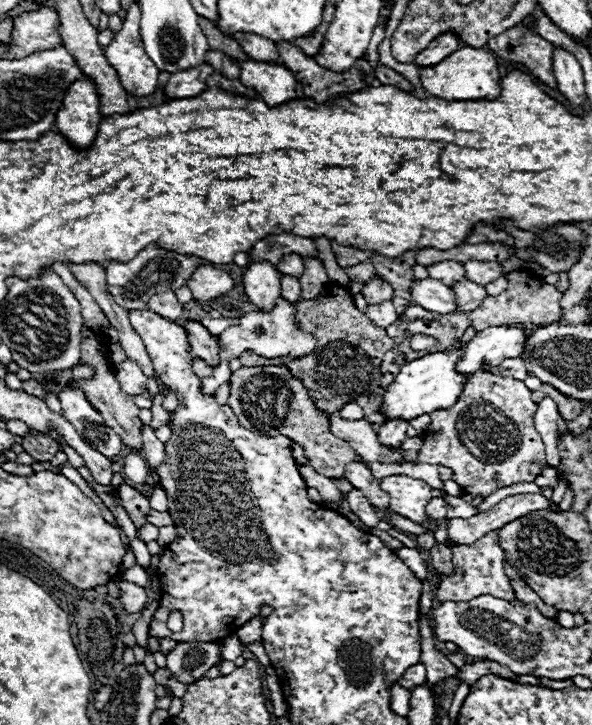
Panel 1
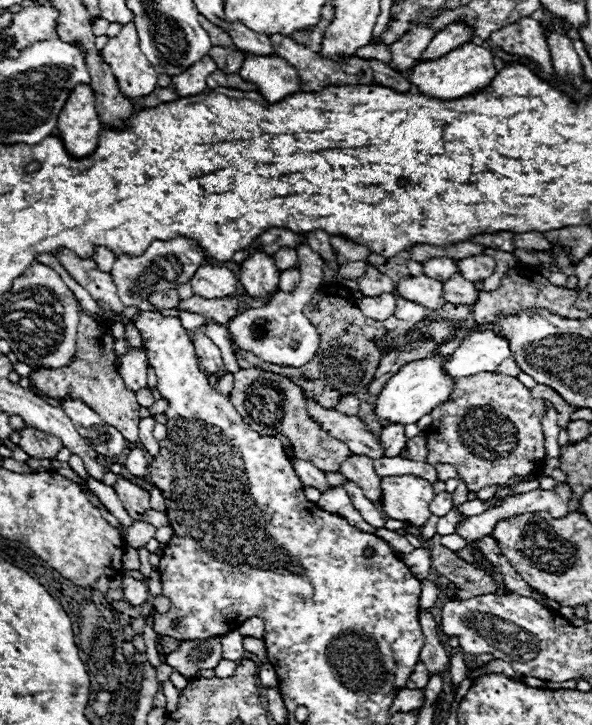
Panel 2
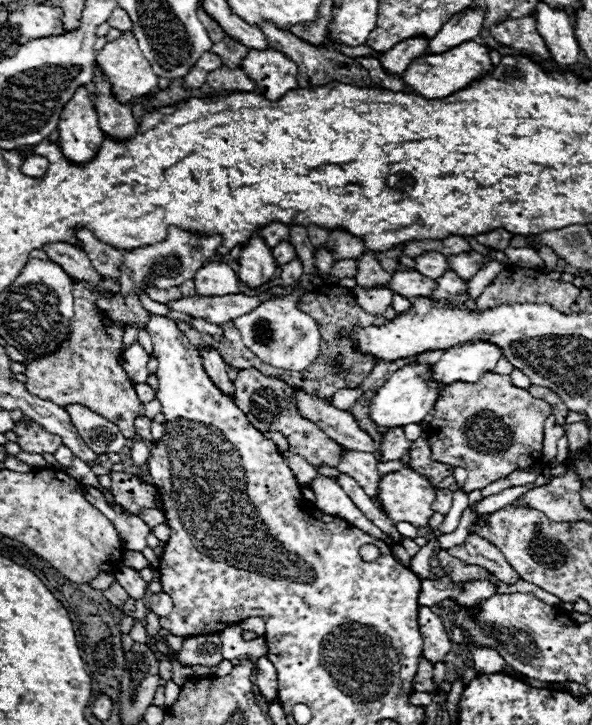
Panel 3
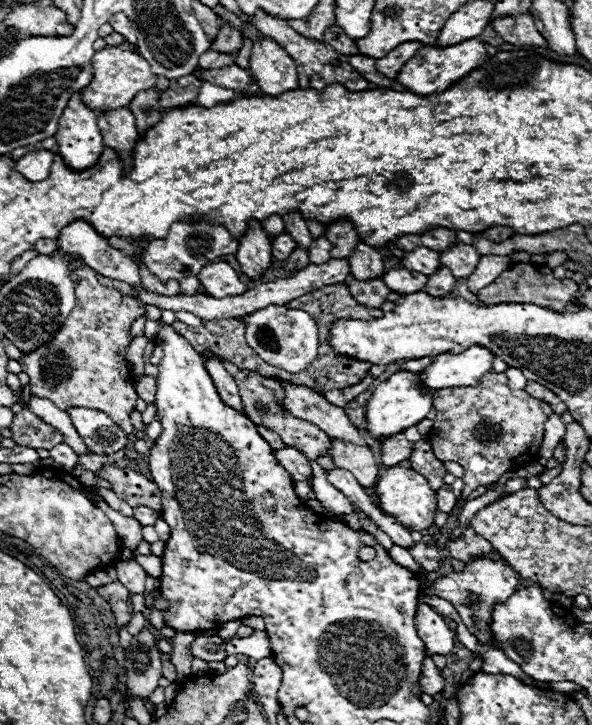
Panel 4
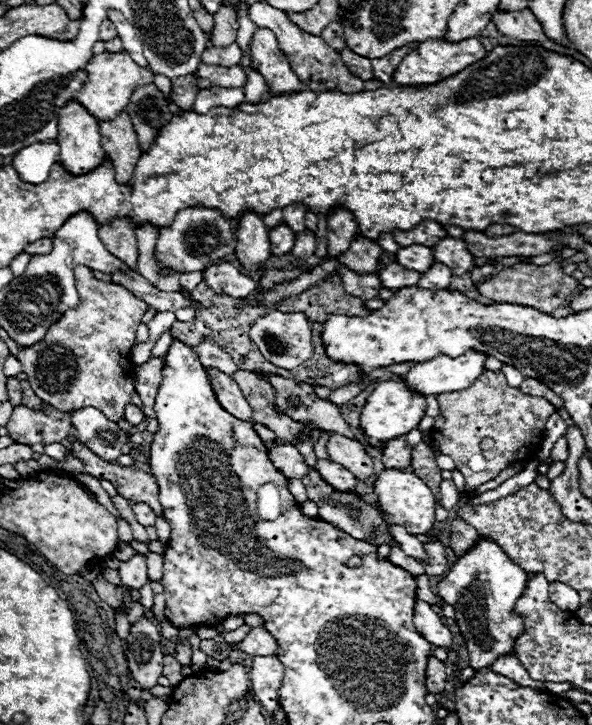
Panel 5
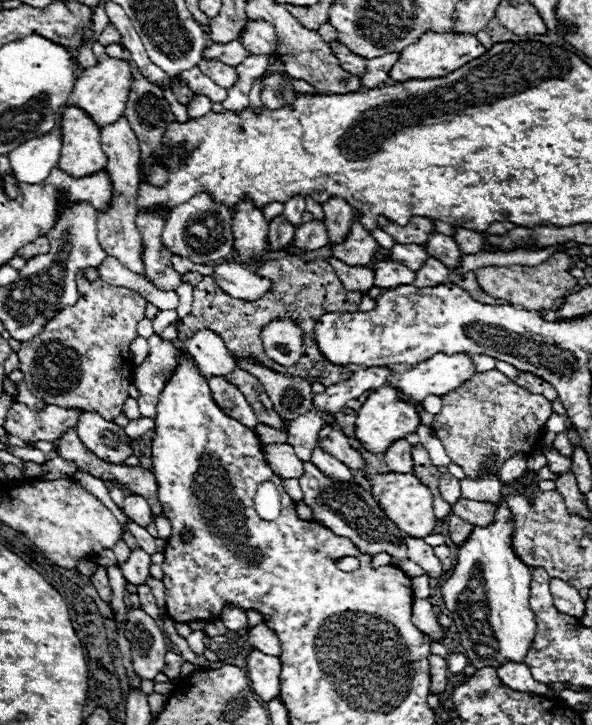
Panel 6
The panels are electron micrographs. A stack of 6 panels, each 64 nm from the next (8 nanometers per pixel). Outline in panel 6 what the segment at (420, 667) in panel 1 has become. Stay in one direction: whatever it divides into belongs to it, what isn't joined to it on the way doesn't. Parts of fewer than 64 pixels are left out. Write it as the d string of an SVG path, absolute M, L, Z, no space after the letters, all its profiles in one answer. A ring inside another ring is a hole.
M430 654L430 692L432 694L440 694L446 688L446 680L448 680L448 666L446 660L442 656Z

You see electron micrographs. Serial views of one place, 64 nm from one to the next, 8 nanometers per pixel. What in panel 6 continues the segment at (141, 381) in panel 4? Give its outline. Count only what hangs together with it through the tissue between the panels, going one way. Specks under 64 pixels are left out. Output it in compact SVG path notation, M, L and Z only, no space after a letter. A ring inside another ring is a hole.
M152 334L148 338L150 352L144 362L136 368L134 384L140 392L138 404L140 414L148 418L156 418L156 404L158 396L162 394L166 382L170 380L176 362L178 362L178 348L170 340L162 340L160 334Z

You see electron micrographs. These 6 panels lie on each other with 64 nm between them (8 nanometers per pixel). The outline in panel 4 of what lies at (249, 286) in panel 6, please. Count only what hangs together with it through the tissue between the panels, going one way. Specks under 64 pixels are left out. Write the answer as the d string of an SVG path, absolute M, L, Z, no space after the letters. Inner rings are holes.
M228 262L208 264L208 268L200 272L198 280L210 296L238 296L248 290L248 284L242 282L238 272Z

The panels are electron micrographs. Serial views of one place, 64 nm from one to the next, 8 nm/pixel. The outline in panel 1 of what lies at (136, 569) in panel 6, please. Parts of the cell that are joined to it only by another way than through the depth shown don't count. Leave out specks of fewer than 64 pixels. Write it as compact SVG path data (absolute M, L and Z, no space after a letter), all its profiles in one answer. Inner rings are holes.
M120 582L120 602L128 612L142 612L148 604L148 590L134 582Z

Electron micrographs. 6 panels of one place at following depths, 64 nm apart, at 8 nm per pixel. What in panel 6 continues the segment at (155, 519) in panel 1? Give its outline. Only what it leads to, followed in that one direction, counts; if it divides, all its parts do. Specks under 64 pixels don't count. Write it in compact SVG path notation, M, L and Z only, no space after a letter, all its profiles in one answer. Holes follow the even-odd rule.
M126 496L124 498L124 506L122 506L122 512L132 520L136 522L138 526L148 526L152 522L152 510L148 506L148 502L142 498L142 496Z

